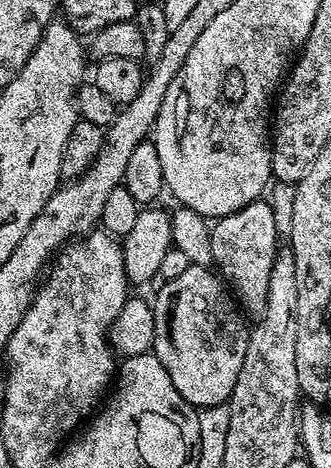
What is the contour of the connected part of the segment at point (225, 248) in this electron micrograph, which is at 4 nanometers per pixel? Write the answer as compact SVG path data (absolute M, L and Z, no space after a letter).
M264 201L249 203L238 211L217 219L210 232L213 265L220 271L221 277L236 291L241 309L247 315L254 314L253 316L261 315L266 307L268 276L272 276L272 264L280 244L274 224L274 210Z

